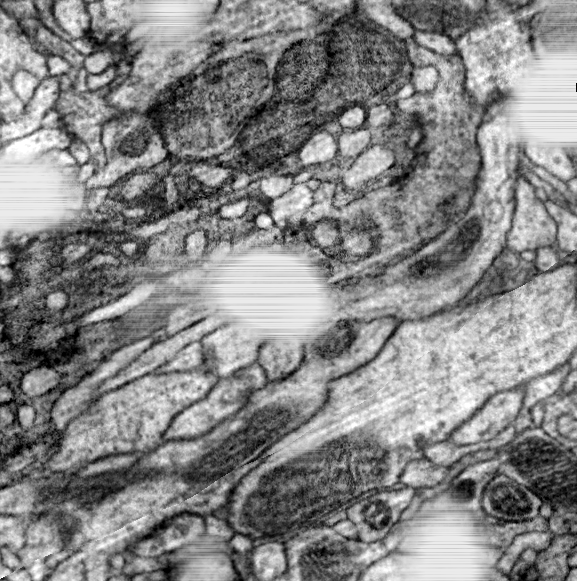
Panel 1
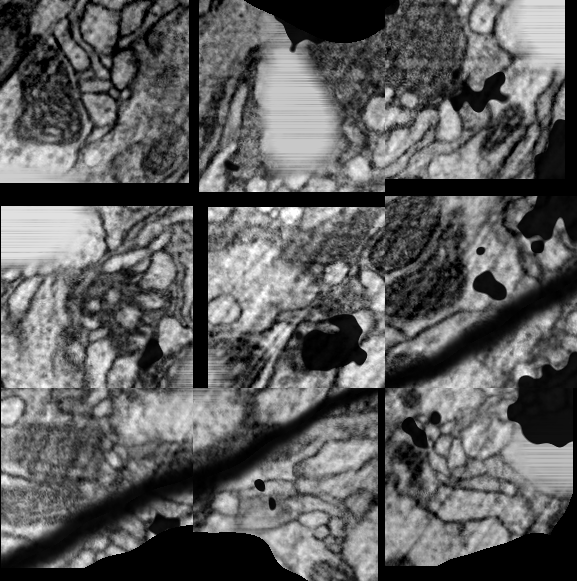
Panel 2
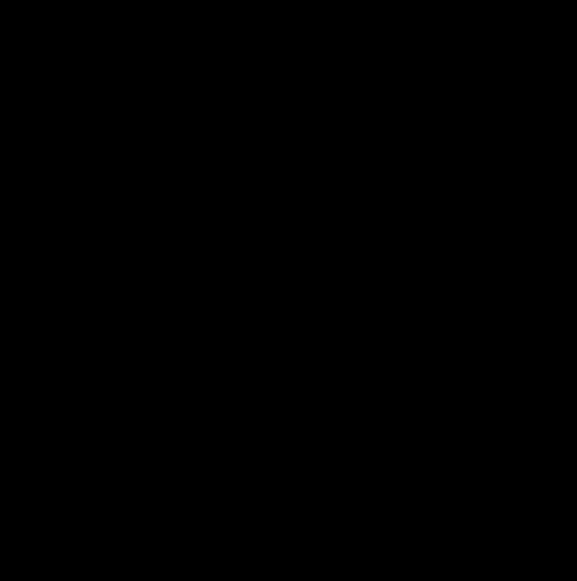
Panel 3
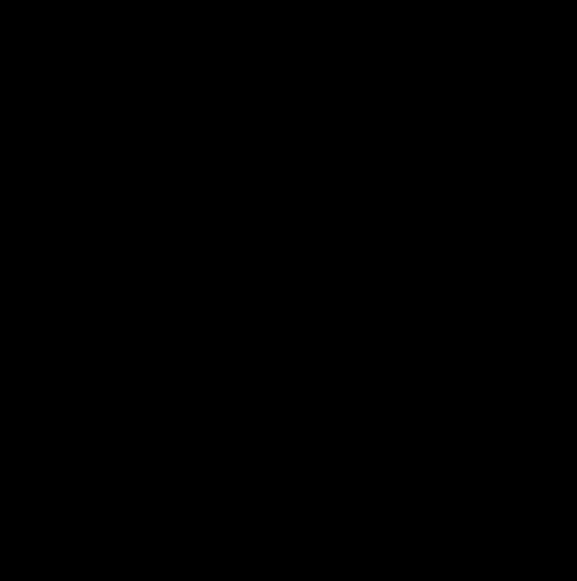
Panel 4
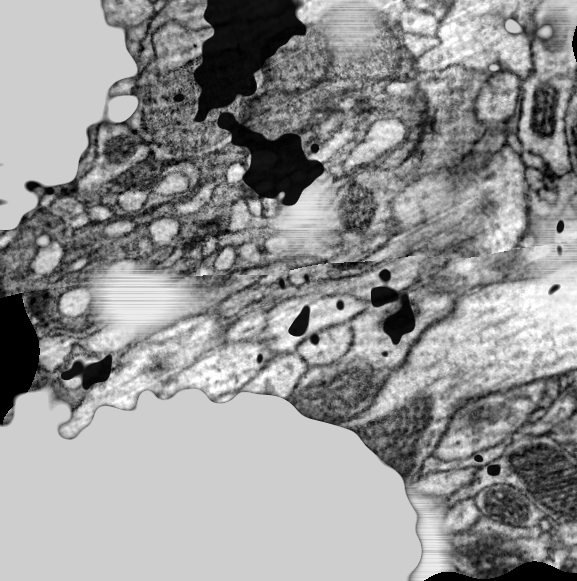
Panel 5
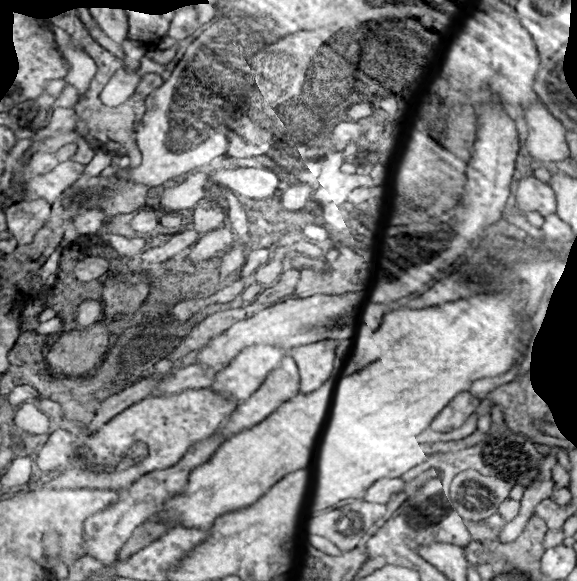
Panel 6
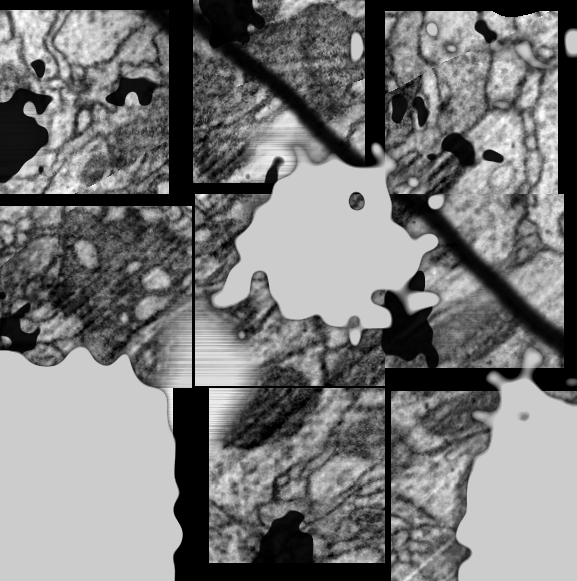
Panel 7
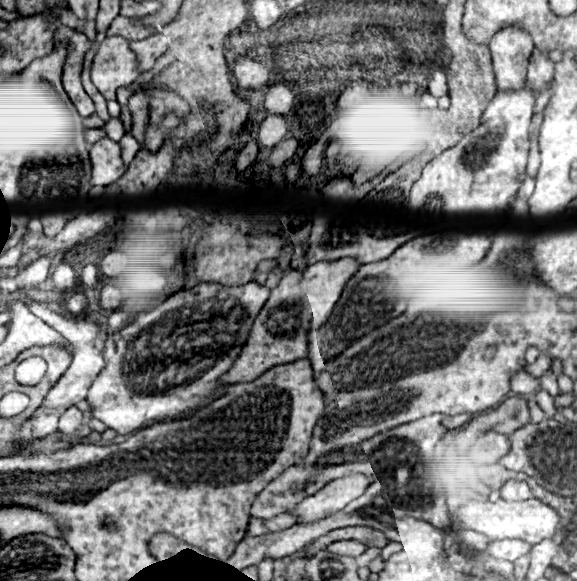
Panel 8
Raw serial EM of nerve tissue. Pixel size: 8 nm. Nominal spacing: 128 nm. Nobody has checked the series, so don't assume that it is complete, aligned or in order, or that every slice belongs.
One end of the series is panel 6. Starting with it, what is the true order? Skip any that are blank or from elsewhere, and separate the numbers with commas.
6, 1, 5, 7, 8, 2

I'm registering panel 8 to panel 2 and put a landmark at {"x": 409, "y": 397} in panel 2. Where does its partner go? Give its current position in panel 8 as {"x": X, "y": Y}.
{"x": 418, "y": 393}

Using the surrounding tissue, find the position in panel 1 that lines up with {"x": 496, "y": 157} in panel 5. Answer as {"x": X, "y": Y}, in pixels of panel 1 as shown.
{"x": 500, "y": 165}

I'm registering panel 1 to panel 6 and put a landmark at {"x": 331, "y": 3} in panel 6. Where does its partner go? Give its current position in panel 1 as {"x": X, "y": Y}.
{"x": 301, "y": 18}

